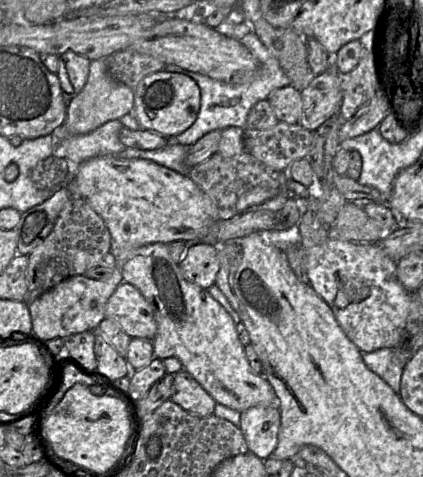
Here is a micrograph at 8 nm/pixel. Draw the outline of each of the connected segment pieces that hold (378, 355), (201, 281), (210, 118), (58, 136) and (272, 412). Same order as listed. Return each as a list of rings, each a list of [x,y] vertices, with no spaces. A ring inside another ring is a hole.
[[[393,348],[361,353],[366,366],[399,394],[403,368],[397,364]]]
[[[203,242],[189,243],[178,266],[185,279],[208,289],[215,284],[220,269],[216,247]]]
[[[253,30],[246,34],[240,42],[253,54],[259,64],[256,75],[244,84],[228,84],[174,64],[164,67],[163,70],[191,77],[200,89],[200,108],[196,120],[184,132],[174,137],[166,137],[169,142],[175,140],[181,145],[190,146],[213,130],[223,130],[232,126],[245,129],[248,112],[254,104],[260,100],[266,100],[272,91],[291,84],[278,60],[270,53]]]
[[[104,59],[90,60],[85,86],[77,95],[73,95],[68,103],[65,121],[51,133],[54,146],[57,147],[69,136],[86,134],[110,120],[120,119],[131,112],[133,101],[134,90],[111,77]]]
[[[257,405],[240,413],[240,430],[249,451],[262,460],[275,450],[280,430],[281,413],[278,407]]]

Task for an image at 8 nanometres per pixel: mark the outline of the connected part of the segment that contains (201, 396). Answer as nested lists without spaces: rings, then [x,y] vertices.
[[[184,369],[174,375],[170,400],[184,410],[207,417],[214,414],[215,399]]]

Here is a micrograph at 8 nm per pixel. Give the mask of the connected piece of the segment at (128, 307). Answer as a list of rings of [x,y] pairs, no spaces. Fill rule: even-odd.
[[[122,282],[109,298],[105,318],[115,321],[131,338],[152,341],[157,334],[154,311],[132,284]]]

